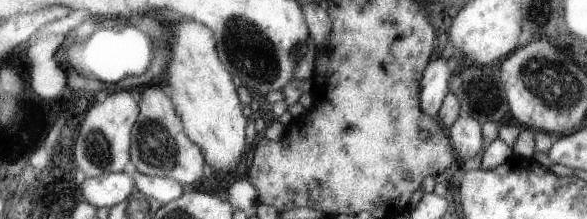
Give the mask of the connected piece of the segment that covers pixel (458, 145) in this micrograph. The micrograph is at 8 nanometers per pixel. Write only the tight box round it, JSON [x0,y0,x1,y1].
[450,112,484,161]

